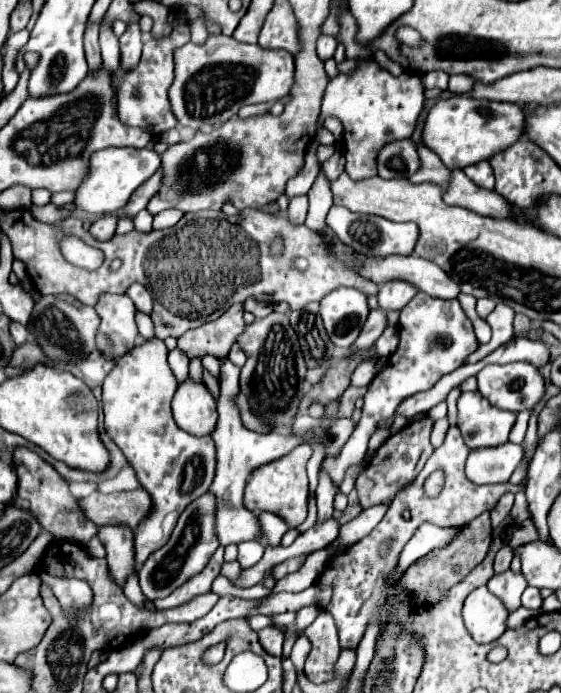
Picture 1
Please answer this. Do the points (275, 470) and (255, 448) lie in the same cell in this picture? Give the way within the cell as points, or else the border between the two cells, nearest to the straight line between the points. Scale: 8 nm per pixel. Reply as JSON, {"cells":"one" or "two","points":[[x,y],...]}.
{"cells":"two","points":[[257,512],[246,509],[243,502],[245,486],[250,473],[254,469],[270,463],[270,461],[284,457],[285,454],[288,454],[303,442]]}

